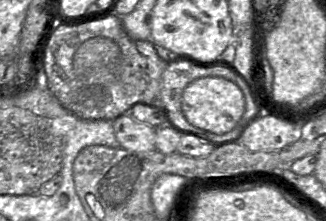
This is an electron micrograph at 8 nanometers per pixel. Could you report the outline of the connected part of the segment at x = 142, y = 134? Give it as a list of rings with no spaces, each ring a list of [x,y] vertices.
[[[130,114],[113,120],[113,128],[121,148],[135,152],[155,150],[155,128],[138,122]]]

